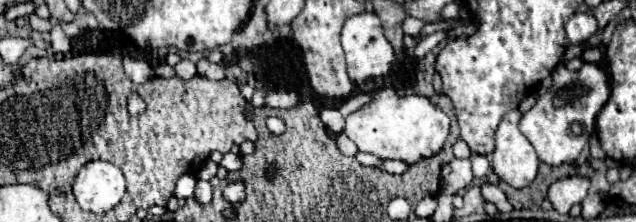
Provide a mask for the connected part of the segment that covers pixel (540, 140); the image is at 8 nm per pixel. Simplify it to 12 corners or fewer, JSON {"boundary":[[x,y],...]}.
{"boundary":[[594,63],[558,65],[520,119],[548,165],[572,163],[608,101]]}

